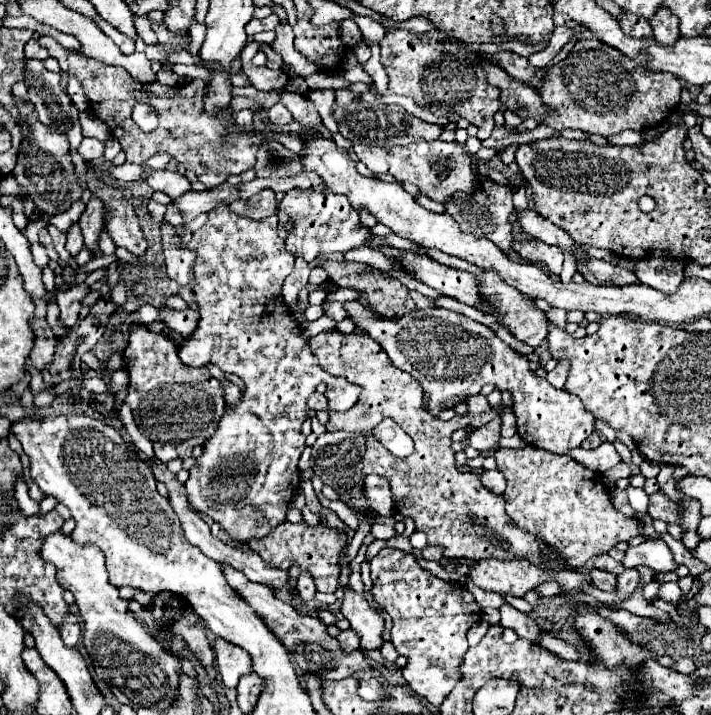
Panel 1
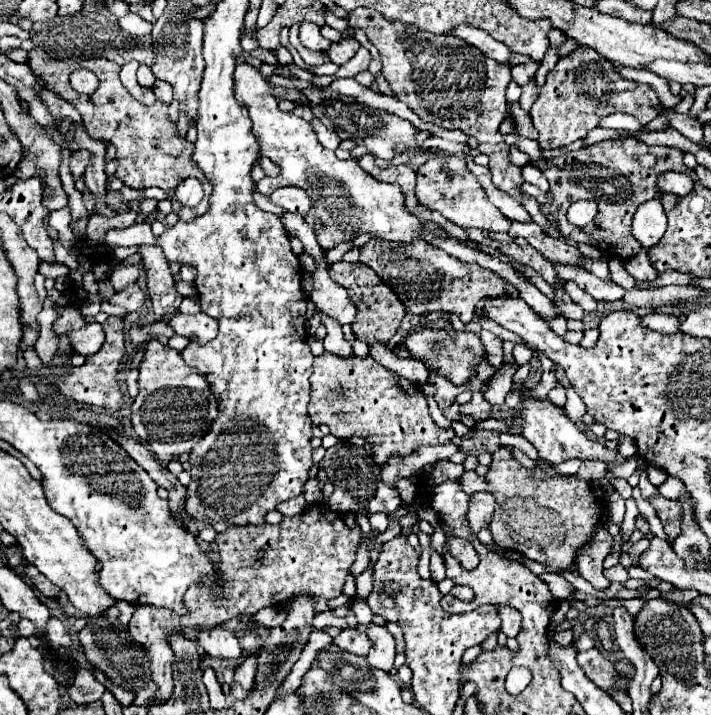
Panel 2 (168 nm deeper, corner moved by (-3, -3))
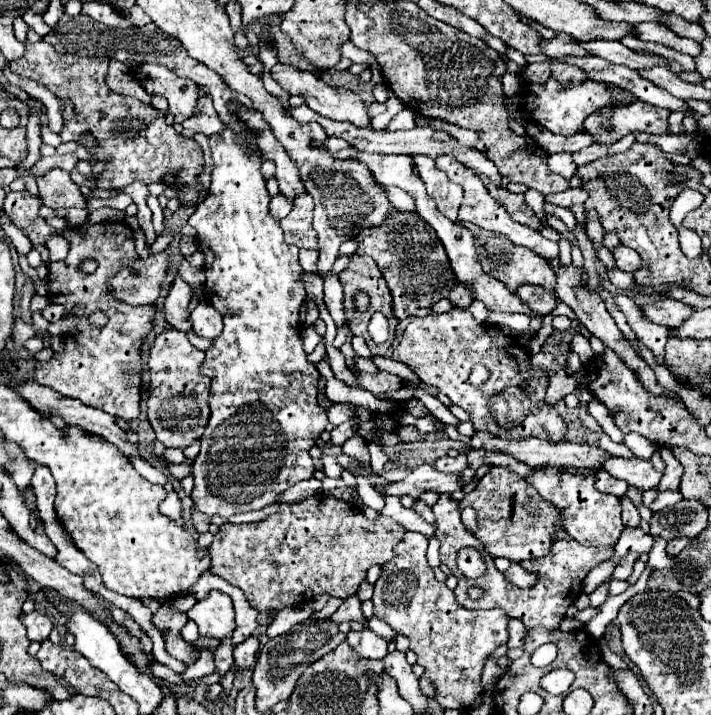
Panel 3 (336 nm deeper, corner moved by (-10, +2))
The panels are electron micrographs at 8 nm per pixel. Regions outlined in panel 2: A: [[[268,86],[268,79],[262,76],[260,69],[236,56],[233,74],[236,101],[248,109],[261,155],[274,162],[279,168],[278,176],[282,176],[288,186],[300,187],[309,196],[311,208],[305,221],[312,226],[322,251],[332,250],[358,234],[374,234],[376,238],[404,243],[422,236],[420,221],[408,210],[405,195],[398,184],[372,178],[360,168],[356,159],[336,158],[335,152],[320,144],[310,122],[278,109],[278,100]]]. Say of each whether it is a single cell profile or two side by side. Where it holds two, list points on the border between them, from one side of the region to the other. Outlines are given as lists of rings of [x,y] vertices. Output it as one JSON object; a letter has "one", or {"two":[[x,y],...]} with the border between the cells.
{"A":"one"}

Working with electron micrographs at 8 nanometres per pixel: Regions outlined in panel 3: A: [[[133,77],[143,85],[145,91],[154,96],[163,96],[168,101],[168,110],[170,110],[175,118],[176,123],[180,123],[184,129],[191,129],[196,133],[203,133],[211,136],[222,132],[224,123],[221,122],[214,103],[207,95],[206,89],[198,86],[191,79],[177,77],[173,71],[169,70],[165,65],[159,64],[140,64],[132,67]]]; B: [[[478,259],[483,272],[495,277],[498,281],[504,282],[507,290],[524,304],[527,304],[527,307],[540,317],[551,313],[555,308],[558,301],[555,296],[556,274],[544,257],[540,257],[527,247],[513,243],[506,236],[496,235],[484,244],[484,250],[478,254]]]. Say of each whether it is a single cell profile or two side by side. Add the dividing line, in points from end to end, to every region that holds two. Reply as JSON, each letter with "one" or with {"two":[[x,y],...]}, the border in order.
{"A":{"two":[[198,86],[196,106],[189,116],[180,123]]},"B":{"two":[[512,292],[520,284],[530,283],[543,286],[554,295]]}}

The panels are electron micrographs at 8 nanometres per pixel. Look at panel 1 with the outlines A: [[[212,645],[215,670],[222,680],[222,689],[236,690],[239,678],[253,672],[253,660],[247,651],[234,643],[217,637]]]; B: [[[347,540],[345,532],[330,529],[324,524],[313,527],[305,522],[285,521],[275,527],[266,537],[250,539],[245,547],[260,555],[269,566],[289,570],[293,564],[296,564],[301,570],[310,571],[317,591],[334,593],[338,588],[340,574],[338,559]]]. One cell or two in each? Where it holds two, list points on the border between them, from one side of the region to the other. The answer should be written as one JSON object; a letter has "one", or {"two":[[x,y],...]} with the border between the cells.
{"A":"one","B":"one"}

